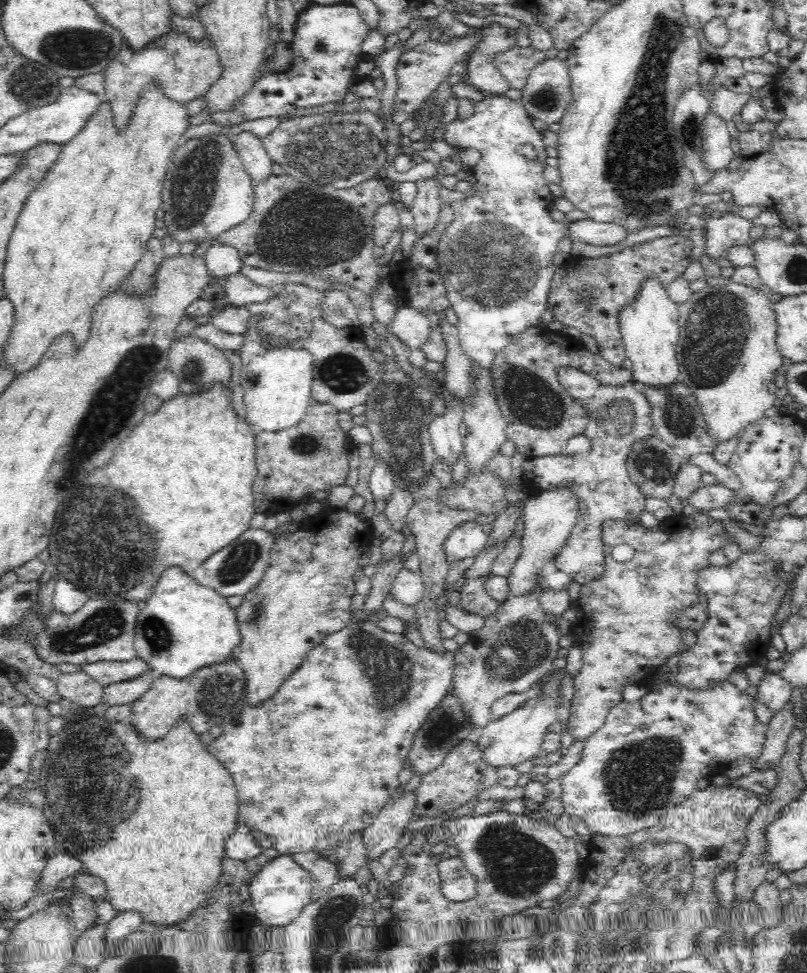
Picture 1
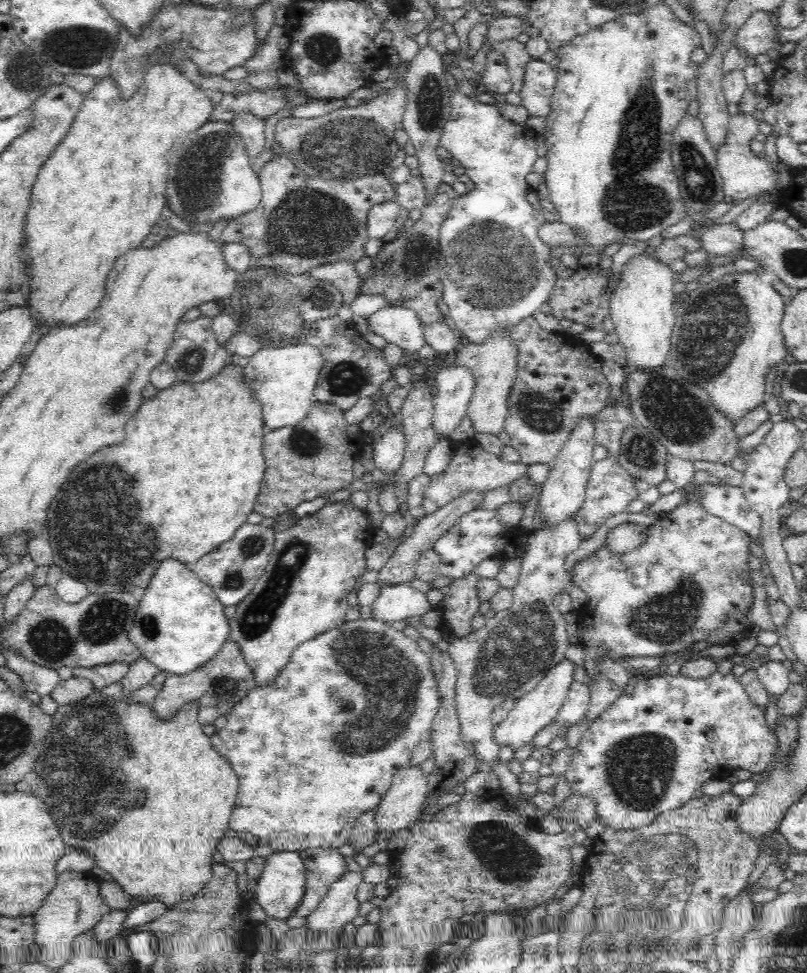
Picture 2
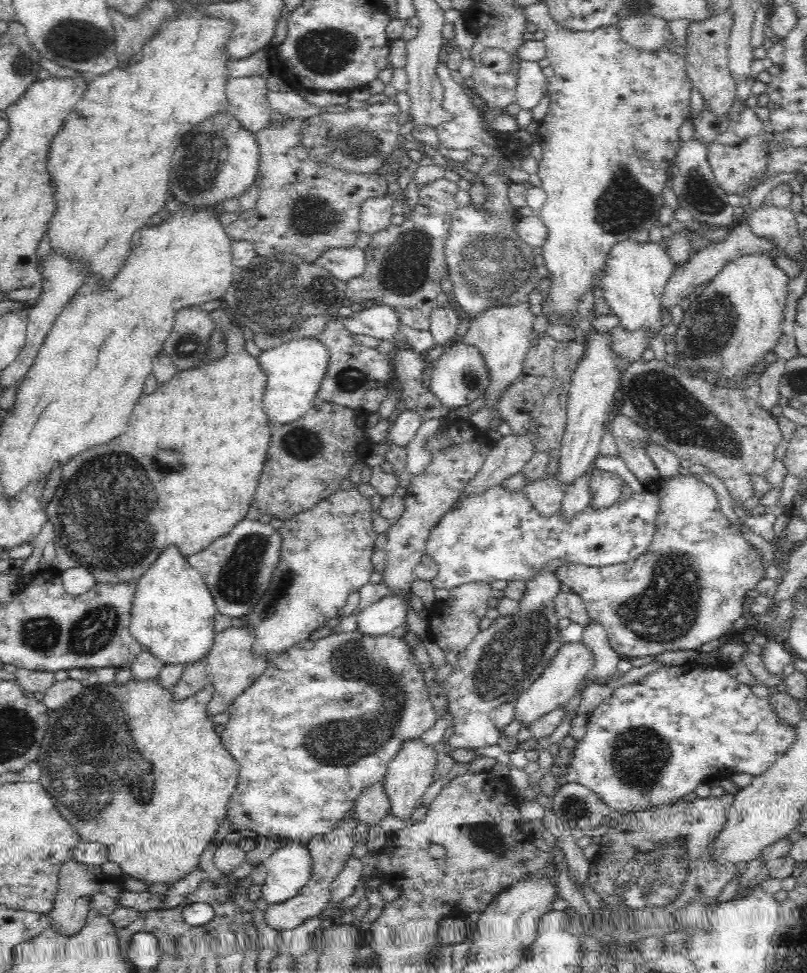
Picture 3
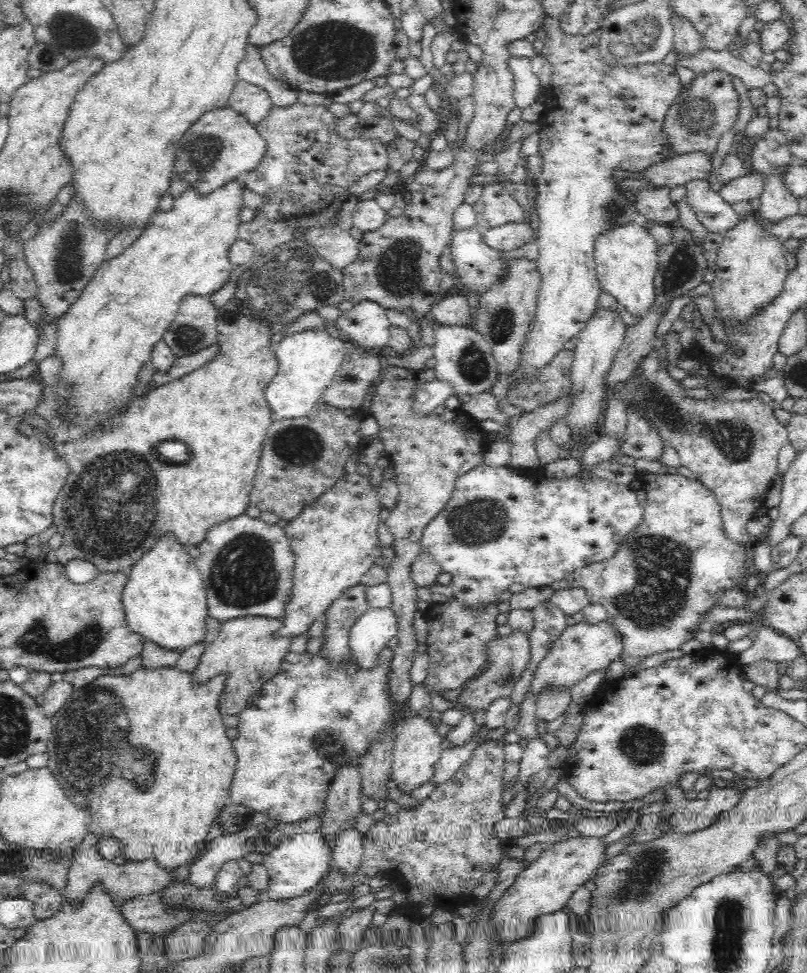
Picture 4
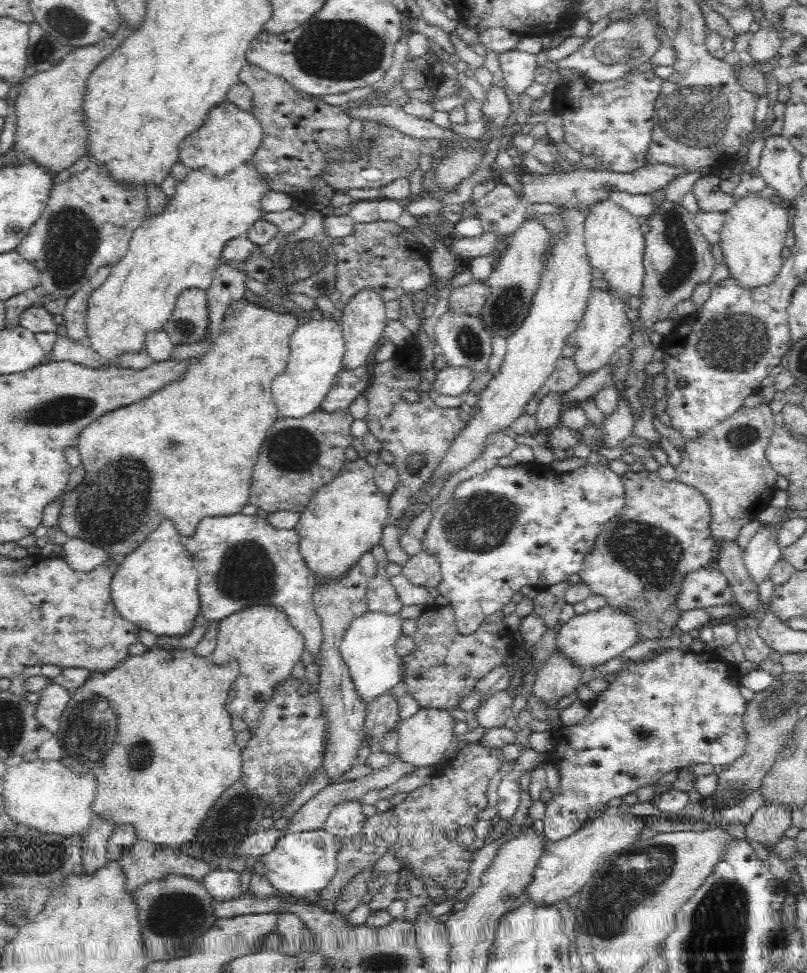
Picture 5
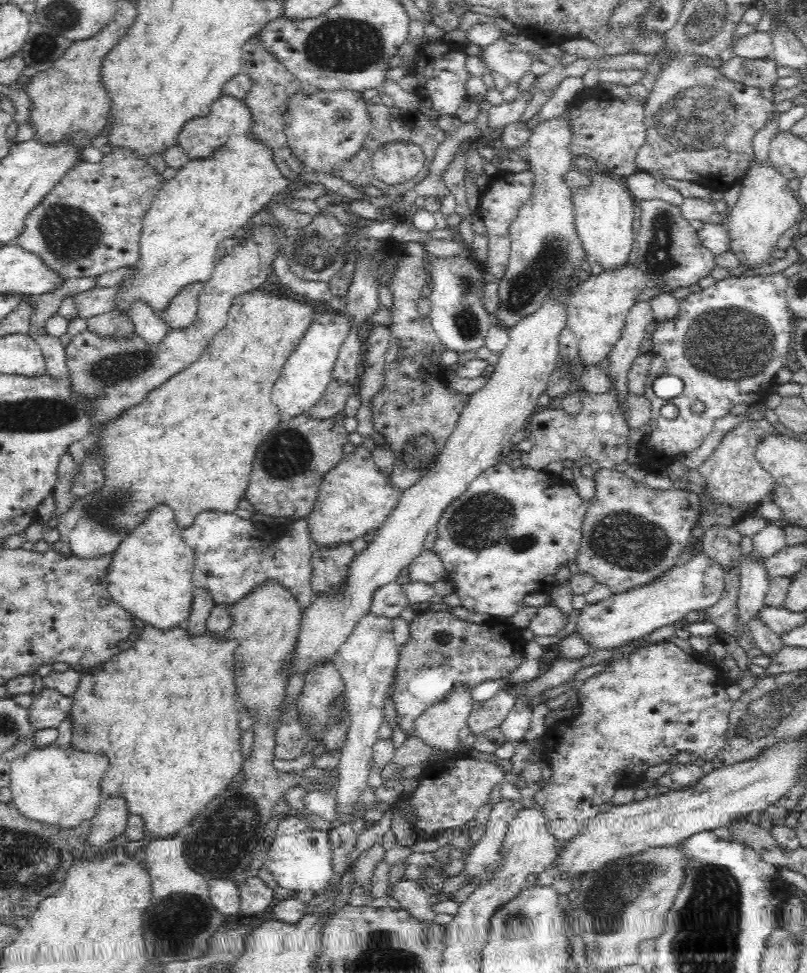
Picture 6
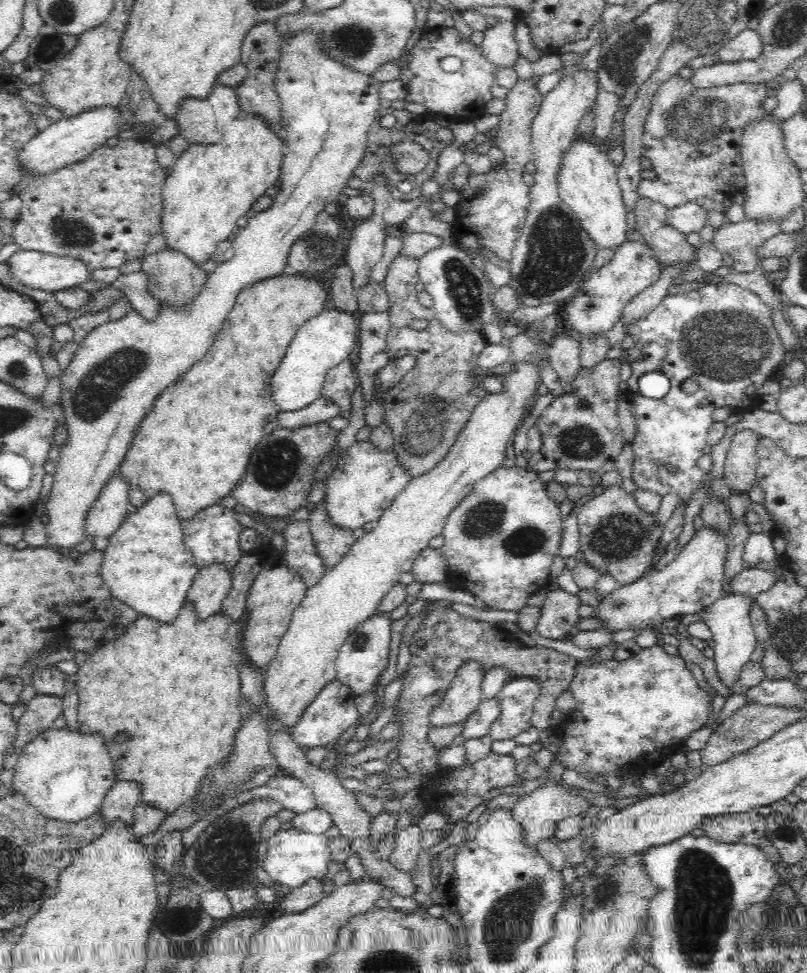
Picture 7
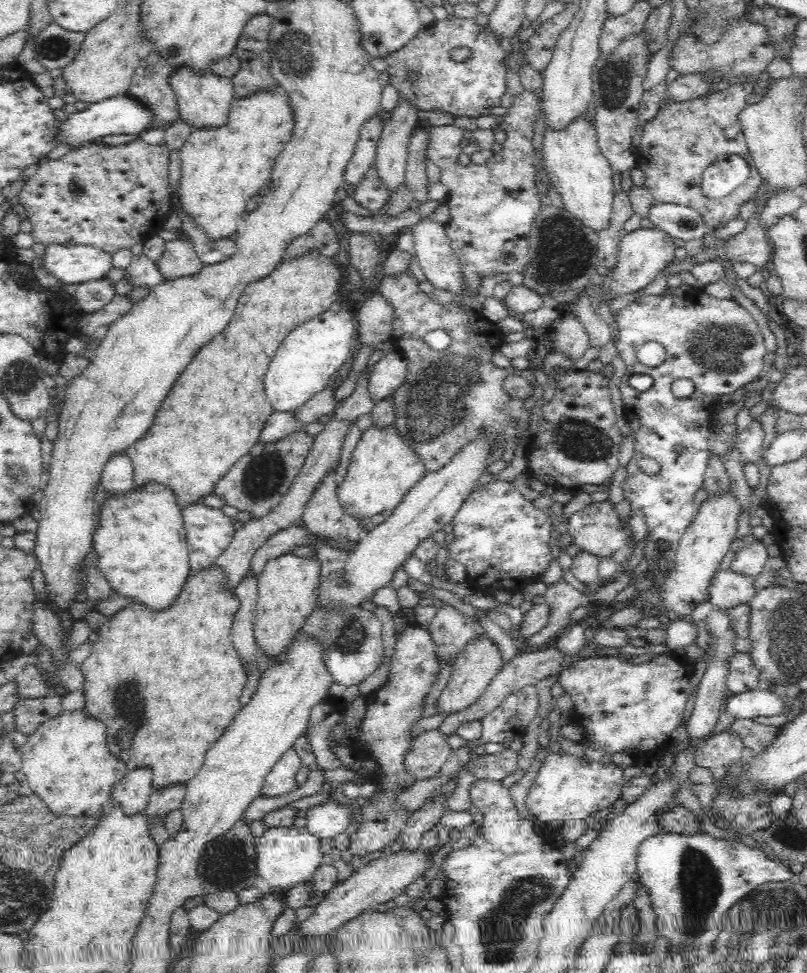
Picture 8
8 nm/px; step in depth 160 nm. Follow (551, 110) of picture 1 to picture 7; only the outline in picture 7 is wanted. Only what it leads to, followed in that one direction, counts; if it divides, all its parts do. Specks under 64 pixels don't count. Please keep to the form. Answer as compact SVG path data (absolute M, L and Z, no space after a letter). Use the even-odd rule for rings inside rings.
M498 20L496 24L484 31L480 44L482 54L498 69L506 68L506 66L513 67L516 62L518 47L514 36L515 26L514 20L511 22Z

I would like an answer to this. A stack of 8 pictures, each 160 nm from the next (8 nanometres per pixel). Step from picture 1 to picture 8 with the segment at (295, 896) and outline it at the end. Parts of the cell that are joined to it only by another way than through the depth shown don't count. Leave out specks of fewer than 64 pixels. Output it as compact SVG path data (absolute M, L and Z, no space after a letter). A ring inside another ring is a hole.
M268 828L263 836L255 838L255 846L257 875L268 882L271 890L290 890L304 881L313 879L317 869L326 860L320 852L320 840L310 834L307 828Z

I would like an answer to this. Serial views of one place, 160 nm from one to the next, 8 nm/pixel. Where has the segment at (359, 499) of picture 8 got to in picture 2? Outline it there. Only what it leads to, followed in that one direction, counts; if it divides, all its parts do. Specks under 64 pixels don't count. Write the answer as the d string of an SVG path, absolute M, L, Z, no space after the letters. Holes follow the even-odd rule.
M349 499L330 501L318 511L294 518L290 524L275 532L275 547L252 592L237 606L229 622L229 639L239 644L245 661L254 671L255 684L266 686L288 664L291 653L302 642L340 627L348 607L348 595L356 582L363 580L366 566L366 548L373 544L374 530L365 517L365 509L358 508Z

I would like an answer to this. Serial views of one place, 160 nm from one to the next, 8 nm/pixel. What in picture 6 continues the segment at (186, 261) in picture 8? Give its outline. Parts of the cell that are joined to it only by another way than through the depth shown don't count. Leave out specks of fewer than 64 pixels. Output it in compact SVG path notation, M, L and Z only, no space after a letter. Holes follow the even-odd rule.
M192 283L184 287L160 313L160 318L169 328L186 328L196 320L197 300L203 283ZM96 286L82 291L74 299L76 317L88 319L98 316L98 314L104 314L104 312L109 313L116 306L116 298L118 298L118 286Z

